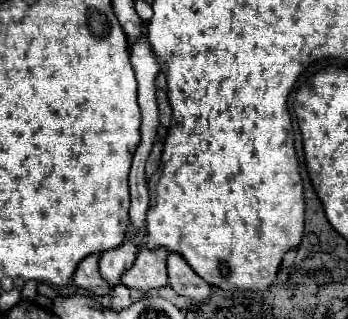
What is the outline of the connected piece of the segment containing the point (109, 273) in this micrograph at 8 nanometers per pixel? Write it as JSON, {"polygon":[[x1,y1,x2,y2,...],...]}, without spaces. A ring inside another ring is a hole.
{"polygon":[[128,229,128,235,120,247,106,251,100,257,100,275,108,281,110,287,116,287,120,283,120,275,128,271,136,259,136,245,132,243,130,235,132,229]]}

